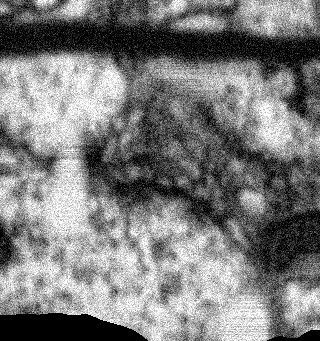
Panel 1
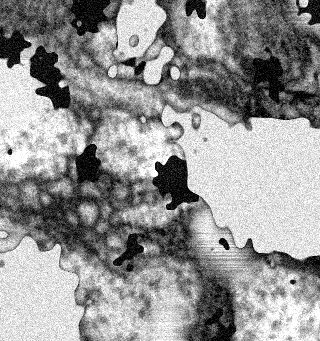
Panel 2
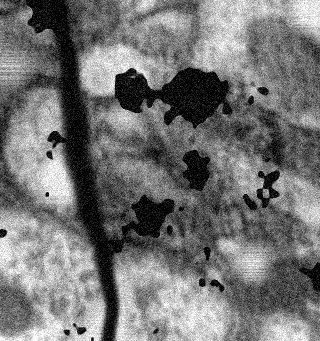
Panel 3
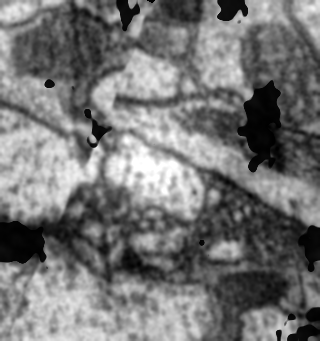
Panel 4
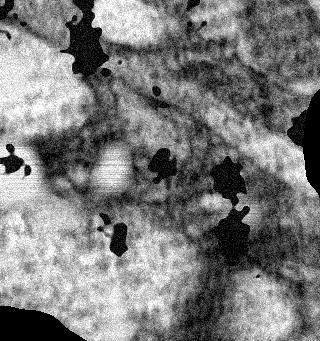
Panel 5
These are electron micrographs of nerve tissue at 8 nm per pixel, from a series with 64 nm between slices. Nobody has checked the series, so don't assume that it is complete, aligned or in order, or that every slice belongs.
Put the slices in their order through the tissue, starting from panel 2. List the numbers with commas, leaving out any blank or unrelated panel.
2, 4, 5, 3, 1

